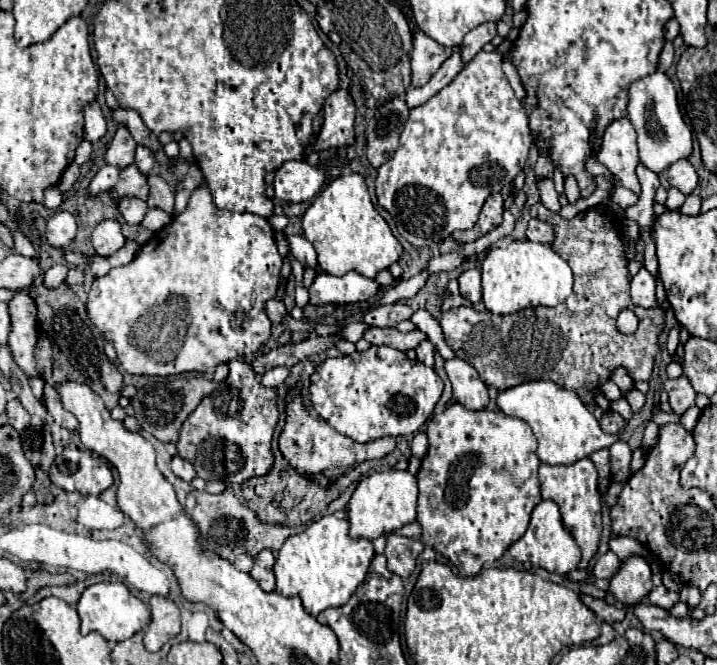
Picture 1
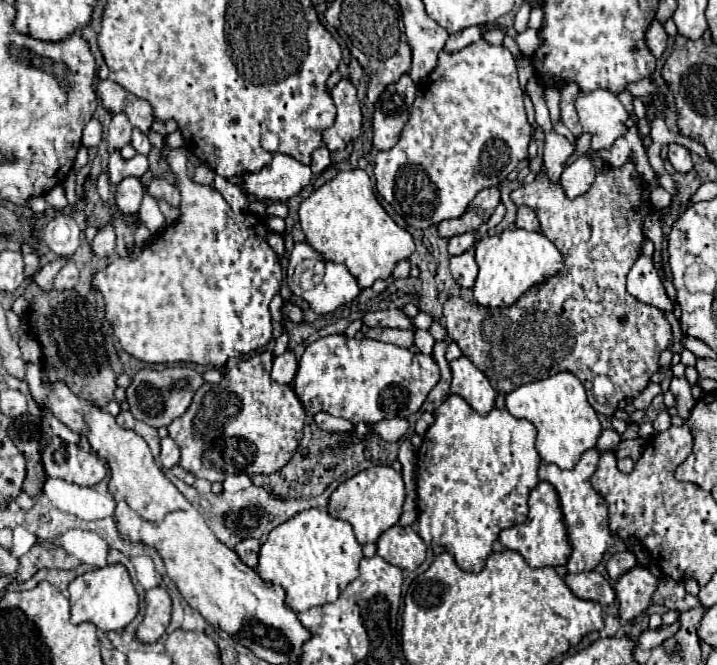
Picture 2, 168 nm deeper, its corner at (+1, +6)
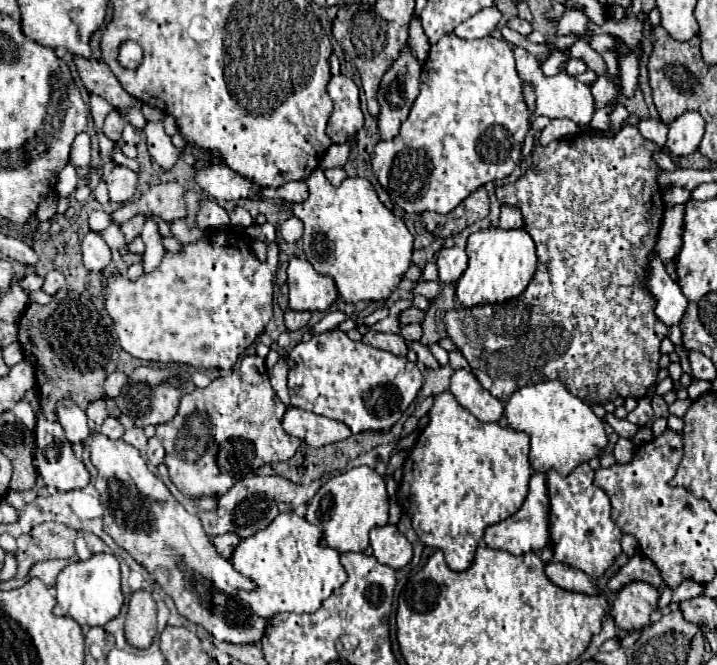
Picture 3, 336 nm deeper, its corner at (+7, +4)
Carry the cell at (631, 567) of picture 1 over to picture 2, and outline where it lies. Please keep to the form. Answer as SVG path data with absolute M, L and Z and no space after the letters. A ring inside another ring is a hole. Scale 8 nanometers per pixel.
M638 566L620 576L614 584L614 592L620 604L620 618L632 622L634 618L642 616L652 602L656 586L658 578L652 576L644 566Z

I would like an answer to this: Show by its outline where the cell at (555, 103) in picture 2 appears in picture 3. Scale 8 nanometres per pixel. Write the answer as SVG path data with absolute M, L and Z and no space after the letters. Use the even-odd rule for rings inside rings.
M554 52L552 56L548 56L548 60L542 64L544 76L554 76L556 72L560 72L562 60L564 60L564 54L562 54L562 52Z

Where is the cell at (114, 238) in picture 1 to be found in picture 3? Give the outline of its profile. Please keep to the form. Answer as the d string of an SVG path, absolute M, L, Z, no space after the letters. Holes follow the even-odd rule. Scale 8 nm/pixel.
M88 232L82 238L82 254L84 254L84 266L92 272L102 272L110 264L110 248L94 232Z

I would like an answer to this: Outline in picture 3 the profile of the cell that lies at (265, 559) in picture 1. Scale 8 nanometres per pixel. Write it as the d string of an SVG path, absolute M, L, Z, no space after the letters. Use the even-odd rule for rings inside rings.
M228 532L228 534L216 536L212 542L214 542L214 546L216 546L216 550L218 550L218 554L220 554L222 558L232 560L232 548L236 548L236 544L240 544L240 538L238 538L236 534Z

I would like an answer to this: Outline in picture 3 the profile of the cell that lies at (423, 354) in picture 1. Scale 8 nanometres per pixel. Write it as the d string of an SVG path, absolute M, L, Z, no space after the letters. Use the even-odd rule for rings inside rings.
M408 324L408 326L404 326L404 328L400 330L400 334L402 334L402 338L404 338L404 340L420 342L420 336L422 336L422 328L420 328L420 324Z

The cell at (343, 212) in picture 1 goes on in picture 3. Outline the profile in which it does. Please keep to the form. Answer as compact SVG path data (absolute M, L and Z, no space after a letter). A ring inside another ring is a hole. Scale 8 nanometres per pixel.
M318 168L316 172L312 172L312 176L308 176L306 184L308 184L310 196L308 196L304 202L300 202L300 204L290 204L292 214L294 214L298 220L302 220L302 224L304 224L302 240L304 240L304 256L306 256L306 260L314 266L316 272L320 272L320 274L324 274L324 276L330 276L330 278L336 282L336 288L338 288L338 294L340 294L342 300L346 300L346 302L360 302L360 300L368 300L368 302L374 300L374 302L378 302L378 300L386 300L386 298L392 294L392 290L398 286L398 282L402 280L402 276L406 274L408 266L412 264L412 234L408 232L406 224L404 224L400 218L396 218L396 216L378 200L378 196L376 196L372 184L370 184L366 178L358 178L358 176L356 176L356 178L346 178L346 180L342 180L340 186L332 186L332 184L324 178L324 172Z

